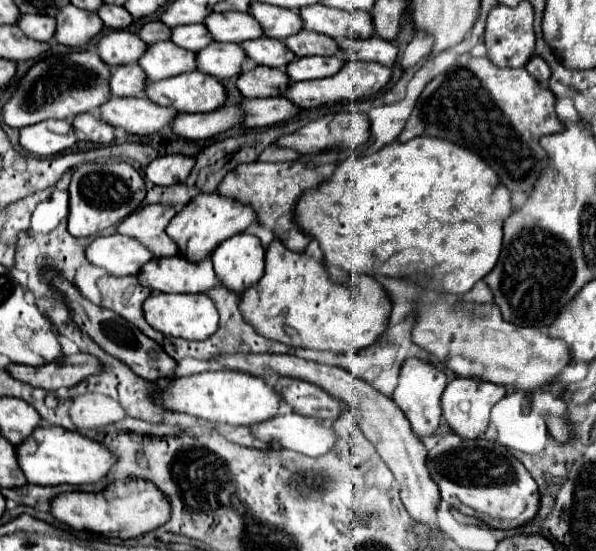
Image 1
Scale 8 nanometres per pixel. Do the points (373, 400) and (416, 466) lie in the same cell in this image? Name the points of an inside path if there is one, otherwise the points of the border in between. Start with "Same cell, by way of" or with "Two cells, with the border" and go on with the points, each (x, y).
Same cell, by way of (412, 451)

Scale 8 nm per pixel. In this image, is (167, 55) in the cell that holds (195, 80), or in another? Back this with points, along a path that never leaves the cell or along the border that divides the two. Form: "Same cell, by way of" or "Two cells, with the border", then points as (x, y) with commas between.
Two cells, with the border (149, 81), (161, 81), (164, 79), (169, 79), (170, 77), (175, 77), (176, 75), (181, 75), (182, 73), (189, 73), (190, 71), (197, 70)

